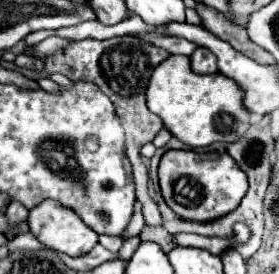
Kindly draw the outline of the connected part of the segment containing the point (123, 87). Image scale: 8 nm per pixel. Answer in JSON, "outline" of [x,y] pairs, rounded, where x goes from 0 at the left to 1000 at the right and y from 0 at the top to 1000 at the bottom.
{"outline":[[[416,131],[394,146],[308,139],[287,153],[265,153],[251,175],[237,175],[237,190],[208,190],[208,204],[194,204],[194,219],[165,219],[165,263],[143,263],[151,277],[179,277],[179,270],[208,263],[272,299],[330,299],[401,365],[401,380],[416,394],[416,423],[430,431],[430,453],[452,489],[452,569],[473,599],[473,635],[480,635],[480,664],[487,664],[487,723],[516,752],[509,766],[516,766],[523,818],[545,818],[545,825],[581,818],[581,796],[573,796],[559,737],[538,723],[530,686],[523,686],[530,620],[502,584],[502,540],[523,518],[545,518],[559,482],[581,467],[581,438],[559,416],[545,416],[523,387],[523,314],[545,277],[545,255],[573,226],[588,226],[595,204],[609,204],[609,190],[595,190],[588,175],[552,168],[495,131]]]}

